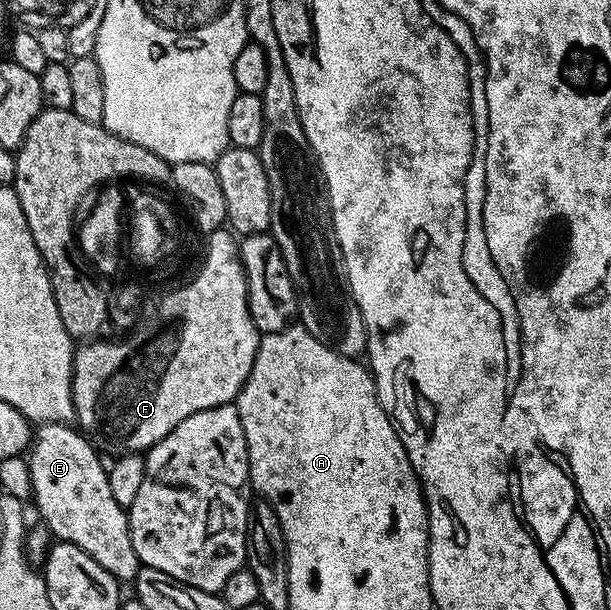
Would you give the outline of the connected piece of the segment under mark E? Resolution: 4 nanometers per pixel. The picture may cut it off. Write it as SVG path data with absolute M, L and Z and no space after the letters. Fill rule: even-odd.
M61 422L42 423L34 431L33 445L29 450L33 503L35 502L36 508L39 509L44 524L56 534L54 537L58 541L77 544L77 548L89 552L89 556L93 556L93 560L97 560L97 564L101 564L105 572L118 578L120 583L131 584L135 581L141 563L133 549L127 510L121 504L117 504L117 500L113 500L113 492L107 479L108 467L105 462L103 466L98 453L100 454L100 451L91 439L80 433L74 425Z

